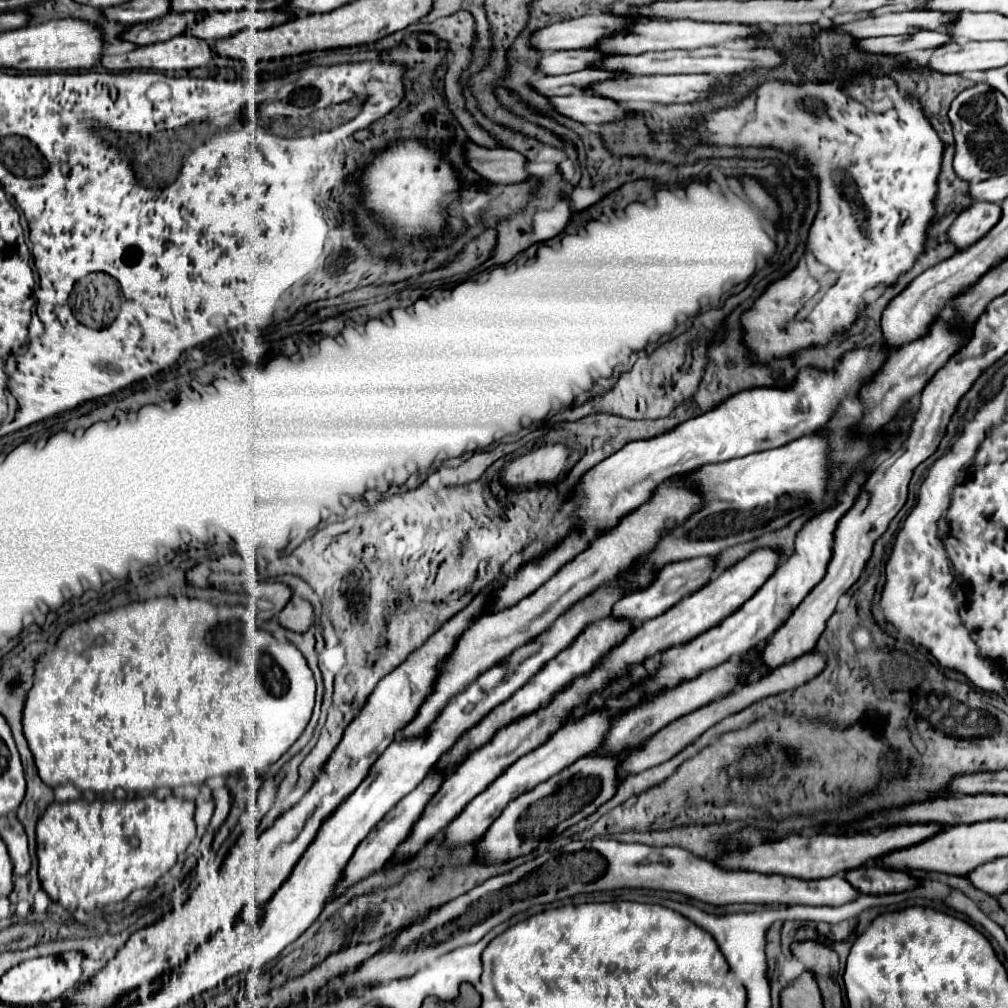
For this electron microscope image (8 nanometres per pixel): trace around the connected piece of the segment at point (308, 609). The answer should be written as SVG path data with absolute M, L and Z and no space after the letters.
M294 595L290 603L278 613L278 621L290 631L306 633L314 623L314 607L308 599Z

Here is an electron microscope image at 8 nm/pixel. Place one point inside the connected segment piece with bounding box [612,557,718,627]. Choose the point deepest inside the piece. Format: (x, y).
(678, 580)

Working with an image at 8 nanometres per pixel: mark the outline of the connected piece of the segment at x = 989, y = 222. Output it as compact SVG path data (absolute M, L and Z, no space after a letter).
M974 203L958 215L950 225L948 237L958 247L964 249L980 237L984 237L1000 221L1000 205L996 203Z

